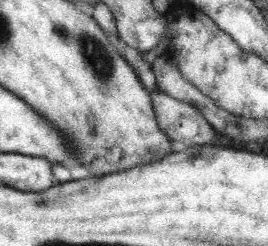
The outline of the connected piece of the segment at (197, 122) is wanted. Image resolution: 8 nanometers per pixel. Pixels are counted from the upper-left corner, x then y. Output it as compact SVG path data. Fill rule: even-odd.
M158 89L149 90L149 95L156 124L169 140L183 142L187 147L212 146L212 142L218 138L218 135L222 135L216 132L210 123L204 120L202 113L191 104L176 100Z

